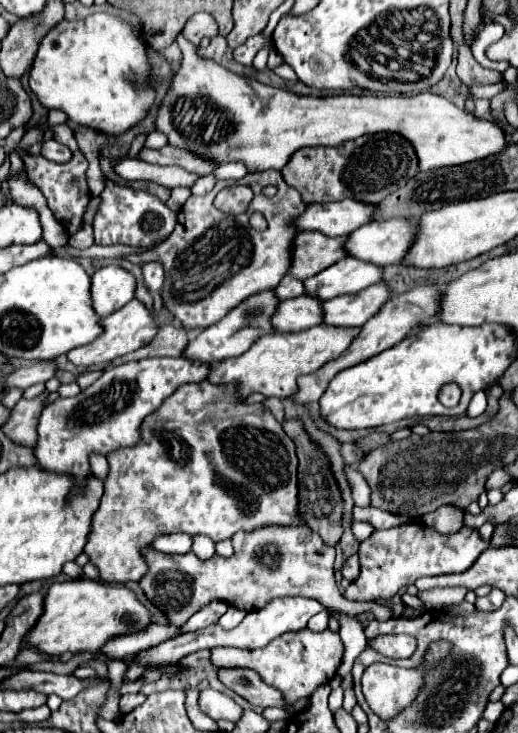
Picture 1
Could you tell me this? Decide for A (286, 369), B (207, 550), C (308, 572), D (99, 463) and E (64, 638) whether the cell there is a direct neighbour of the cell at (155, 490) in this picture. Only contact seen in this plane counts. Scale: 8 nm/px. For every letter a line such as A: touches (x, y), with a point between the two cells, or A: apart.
A: touches (226, 384)
B: touches (205, 535)
C: touches (277, 525)
D: touches (107, 465)
E: touches (111, 583)

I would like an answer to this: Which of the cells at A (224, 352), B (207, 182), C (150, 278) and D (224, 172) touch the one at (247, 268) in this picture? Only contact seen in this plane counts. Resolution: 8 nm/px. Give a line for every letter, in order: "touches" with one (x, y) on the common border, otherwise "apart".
A: touches (238, 305)
B: touches (208, 191)
C: touches (163, 269)
D: touches (233, 180)

